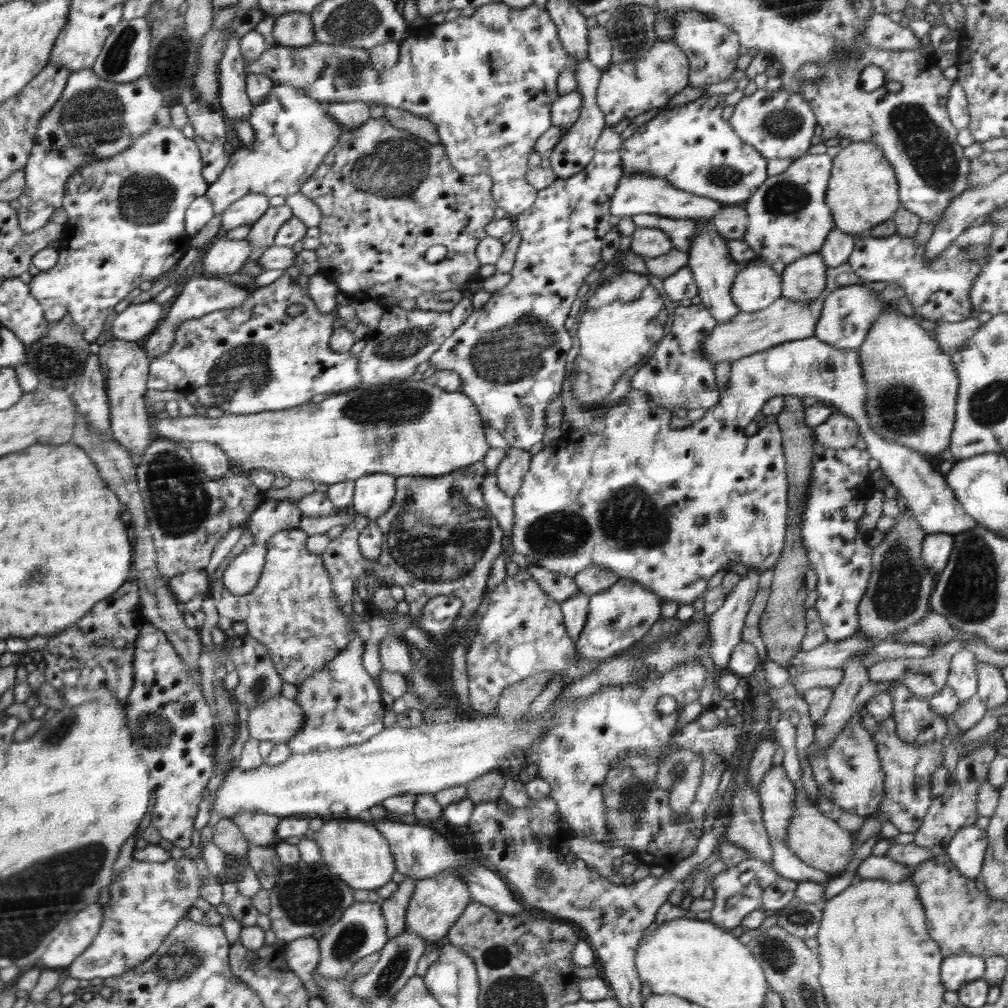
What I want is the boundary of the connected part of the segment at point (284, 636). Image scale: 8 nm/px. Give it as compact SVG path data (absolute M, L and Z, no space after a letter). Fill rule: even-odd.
M248 528L241 536L229 556L221 563L215 573L211 597L215 599L217 610L221 616L231 618L236 622L244 622L248 636L264 644L270 654L271 664L276 672L288 684L302 684L310 676L322 671L340 652L344 651L358 636L356 622L352 616L346 616L346 608L338 603L334 592L333 579L325 567L325 556L322 552L310 552L310 532L306 528L288 528L268 539L265 565L258 584L245 595L232 594L224 584L224 572L228 570L230 562L242 554L246 548L252 546L254 535Z

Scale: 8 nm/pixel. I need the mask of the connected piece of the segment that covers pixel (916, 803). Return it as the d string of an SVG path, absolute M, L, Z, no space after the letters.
M888 717L880 721L880 728L874 732L882 769L885 772L885 798L882 799L880 814L892 822L899 832L916 832L922 826L929 808L933 804L930 797L931 780L934 772L944 762L944 746L940 741L917 745L900 739L897 735L897 721Z

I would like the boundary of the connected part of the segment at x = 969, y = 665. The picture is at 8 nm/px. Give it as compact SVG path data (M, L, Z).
M962 648L952 656L946 683L954 689L959 703L970 699L977 692L977 684L980 682L977 666L978 660L968 648Z

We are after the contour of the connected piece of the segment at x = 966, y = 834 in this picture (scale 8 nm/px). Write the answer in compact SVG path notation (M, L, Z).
M976 824L962 826L950 839L945 855L953 860L962 874L970 879L978 878L988 850L987 831Z

